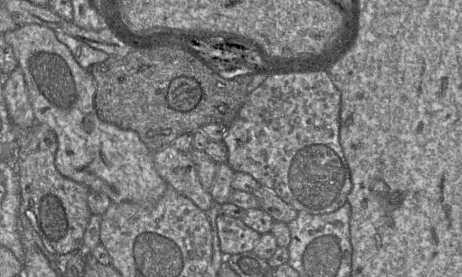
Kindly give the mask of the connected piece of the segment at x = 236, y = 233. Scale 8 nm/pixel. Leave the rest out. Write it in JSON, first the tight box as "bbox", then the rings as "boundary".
{"bbox":[216,213,261,256],"boundary":[[[220,213],[216,220],[219,245],[224,256],[250,252],[261,234],[248,227],[242,219]]]}

